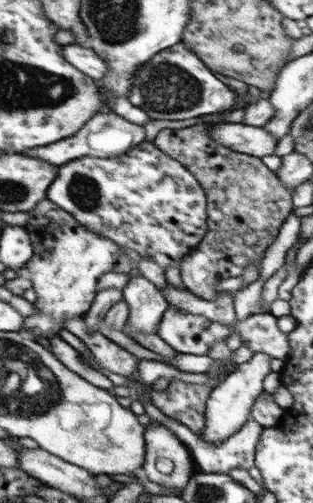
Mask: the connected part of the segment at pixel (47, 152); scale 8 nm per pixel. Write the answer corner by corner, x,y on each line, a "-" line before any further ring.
113,111
106,113
98,112
93,115
74,135
57,141
44,147
33,147
32,151
26,151
24,156
38,158
42,161
59,166
80,157
118,157
130,149
134,149
139,143
145,141
146,132
144,126
128,122
128,120
117,115

